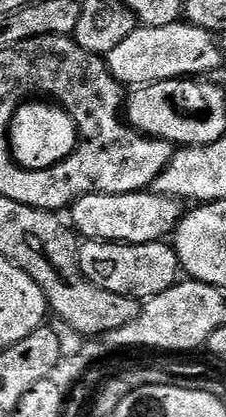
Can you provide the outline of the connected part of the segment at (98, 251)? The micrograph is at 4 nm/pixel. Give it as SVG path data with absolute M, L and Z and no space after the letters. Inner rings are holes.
M89 240L80 247L79 261L83 276L87 276L91 284L107 292L131 296L138 300L148 300L167 292L167 288L177 285L182 273L176 250L165 240L134 246L126 246L123 242Z

